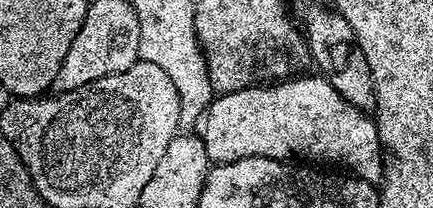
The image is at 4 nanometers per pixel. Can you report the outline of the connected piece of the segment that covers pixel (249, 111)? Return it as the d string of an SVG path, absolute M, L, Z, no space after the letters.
M314 74L303 75L300 79L287 77L279 81L283 83L275 83L272 87L242 87L240 91L224 94L223 104L212 102L201 130L208 160L218 165L254 155L299 152L319 157L331 165L349 163L367 183L378 184L383 177L385 152L379 141L376 120L364 108L347 101L322 74Z

